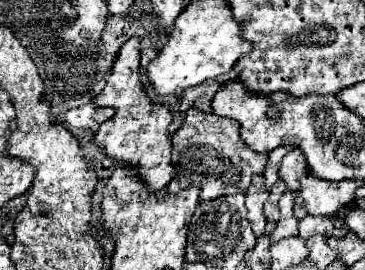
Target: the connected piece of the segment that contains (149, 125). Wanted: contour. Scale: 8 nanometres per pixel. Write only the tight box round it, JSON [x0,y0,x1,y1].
[93,36,173,192]

